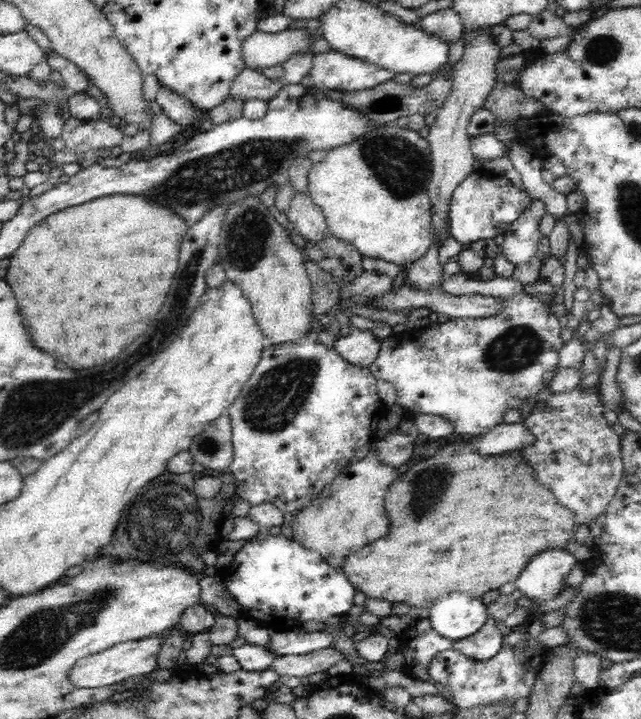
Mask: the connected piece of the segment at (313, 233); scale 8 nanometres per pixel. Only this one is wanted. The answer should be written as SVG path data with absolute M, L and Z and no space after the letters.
M295 192L287 218L307 242L320 242L322 238L331 236L325 226L324 213L308 193Z

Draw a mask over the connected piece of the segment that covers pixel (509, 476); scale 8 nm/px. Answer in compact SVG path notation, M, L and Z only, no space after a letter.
M463 441L444 446L434 456L412 464L392 482L386 496L386 512L390 516L388 542L380 538L364 546L348 556L340 568L354 590L378 600L408 602L412 610L430 609L448 592L466 592L471 598L482 599L487 592L516 581L536 550L544 550L544 546L566 548L568 542L575 540L572 514L548 490L540 490L532 482L532 470L520 462L519 451L482 456L478 450L468 452L466 448L469 447Z

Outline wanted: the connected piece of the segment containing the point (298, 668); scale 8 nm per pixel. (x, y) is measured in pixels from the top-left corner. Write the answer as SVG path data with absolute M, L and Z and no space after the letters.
M332 646L308 654L280 656L275 658L271 668L282 679L293 676L301 678L319 672L327 673L329 668L344 659L344 654Z

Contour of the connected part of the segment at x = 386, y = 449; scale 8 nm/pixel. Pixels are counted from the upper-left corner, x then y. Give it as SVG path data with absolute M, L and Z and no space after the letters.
M402 431L390 432L375 444L377 457L395 469L410 460L413 450L414 438Z

